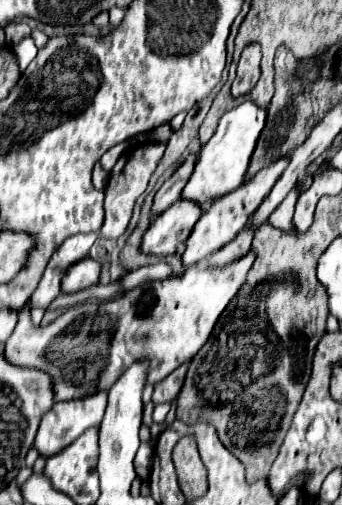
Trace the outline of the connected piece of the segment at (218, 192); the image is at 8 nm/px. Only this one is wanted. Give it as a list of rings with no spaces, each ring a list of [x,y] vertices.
[[[246,100],[240,106],[226,112],[214,136],[200,148],[194,172],[188,184],[184,186],[184,192],[180,194],[180,198],[190,202],[200,202],[200,206],[210,206],[214,200],[236,190],[244,182],[244,174],[246,174],[250,156],[254,152],[256,140],[264,128],[264,120],[266,120],[266,110],[256,106],[252,100]]]

